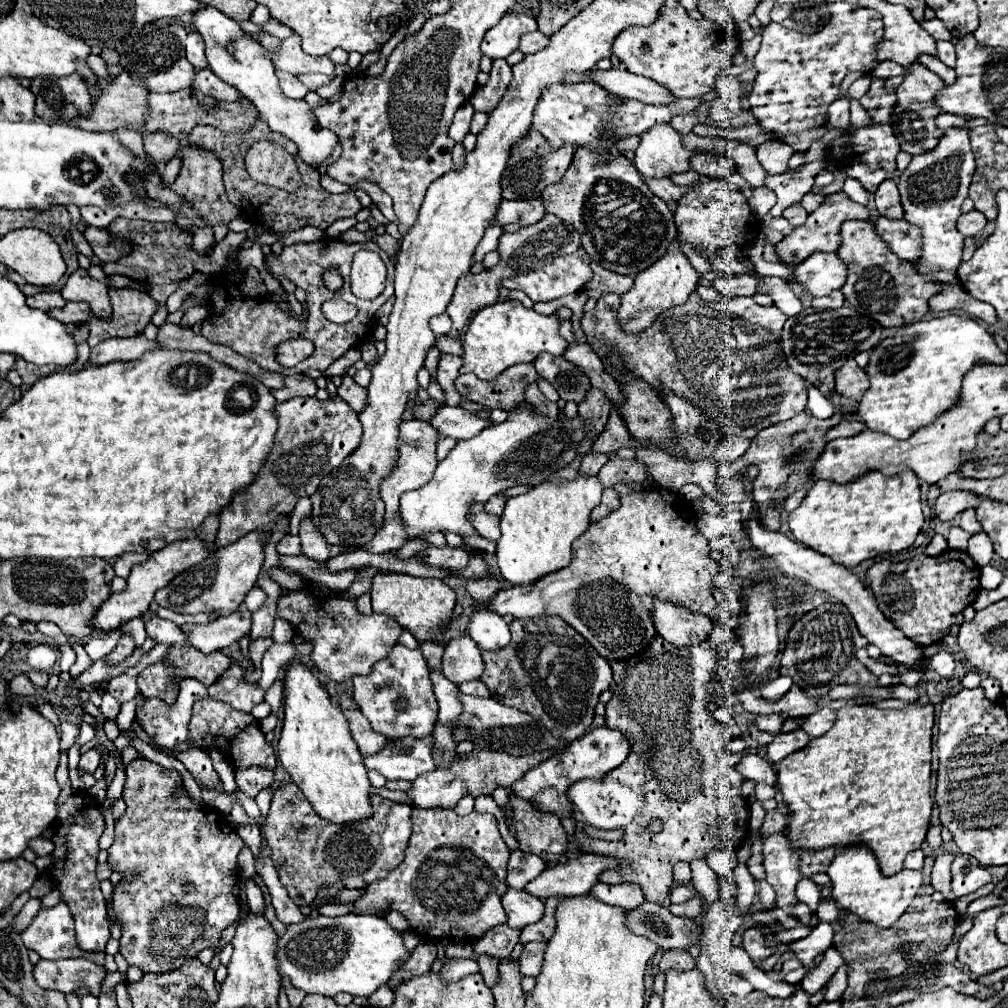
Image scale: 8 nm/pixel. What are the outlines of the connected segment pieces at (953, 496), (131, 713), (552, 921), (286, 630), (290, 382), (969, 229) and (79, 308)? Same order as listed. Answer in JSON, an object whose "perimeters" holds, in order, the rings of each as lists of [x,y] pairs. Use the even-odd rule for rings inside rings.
{"perimeters":[[[[948,490],[948,492],[942,492],[936,498],[936,504],[934,504],[932,510],[934,510],[934,514],[940,520],[952,520],[964,508],[976,508],[978,502],[980,502],[980,498],[976,494],[972,494],[972,492],[966,492],[966,490]]],[[[131,700],[121,704],[121,710],[115,719],[120,730],[131,728],[133,721],[136,718],[136,700]]],[[[550,896],[544,900],[546,904],[546,910],[544,910],[544,916],[534,922],[534,924],[528,924],[524,930],[522,930],[522,936],[520,936],[520,942],[522,944],[528,944],[532,940],[550,940],[554,930],[556,930],[556,908],[558,904],[564,900],[564,896]]],[[[276,616],[276,622],[274,622],[274,642],[290,642],[294,636],[294,628],[280,616]]],[[[294,374],[286,378],[286,388],[284,390],[274,390],[274,398],[276,402],[284,402],[296,396],[314,396],[318,392],[318,386],[314,382],[314,378],[306,376],[306,374]]],[[[972,210],[972,212],[960,216],[958,228],[960,228],[960,232],[962,232],[964,236],[978,236],[978,234],[984,230],[986,222],[988,222],[988,220],[986,220],[986,216],[984,216],[982,212]]],[[[68,302],[64,308],[48,314],[66,326],[76,326],[90,318],[90,306],[86,302]]]]}

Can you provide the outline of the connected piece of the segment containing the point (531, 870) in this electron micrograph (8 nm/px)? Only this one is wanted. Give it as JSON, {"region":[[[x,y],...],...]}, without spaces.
{"region":[[[514,850],[508,862],[508,886],[522,890],[530,880],[540,876],[544,870],[546,870],[546,862],[542,858]]]}

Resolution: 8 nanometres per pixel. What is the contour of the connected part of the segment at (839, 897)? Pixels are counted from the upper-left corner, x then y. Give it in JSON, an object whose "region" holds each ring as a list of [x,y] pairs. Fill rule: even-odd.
{"region":[[[864,844],[838,848],[836,858],[830,864],[828,876],[832,880],[832,898],[836,900],[836,904],[848,912],[858,914],[862,920],[874,922],[880,928],[890,928],[904,914],[912,896],[922,884],[920,870],[904,868],[894,876],[884,876],[880,872],[874,852],[870,852],[870,848],[866,848]]]}

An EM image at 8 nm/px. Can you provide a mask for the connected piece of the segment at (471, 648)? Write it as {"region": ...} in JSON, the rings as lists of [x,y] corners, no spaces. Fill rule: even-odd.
{"region":[[[468,634],[452,638],[442,656],[442,674],[448,676],[448,680],[462,684],[466,680],[476,680],[482,676],[484,662],[482,662],[482,650],[474,640],[470,640]]]}

